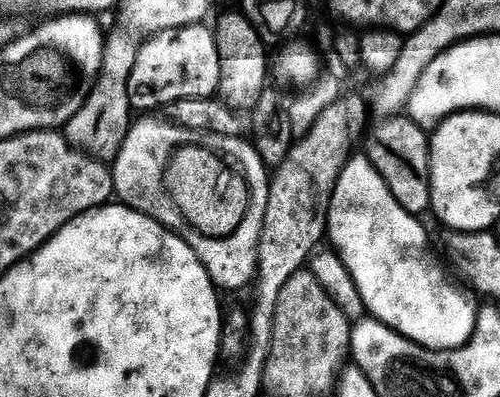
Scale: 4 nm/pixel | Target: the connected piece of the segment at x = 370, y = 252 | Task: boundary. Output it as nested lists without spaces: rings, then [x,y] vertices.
[[[359,153],[350,158],[348,163],[343,166],[342,171],[339,173],[339,180],[335,182],[335,190],[331,192],[331,206],[327,209],[329,239],[331,243],[339,239],[337,244],[334,245],[337,248],[338,257],[345,266],[351,263],[351,266],[347,269],[352,280],[355,282],[358,298],[371,310],[368,312],[370,312],[374,318],[387,324],[395,332],[400,333],[404,339],[418,343],[420,347],[426,347],[428,351],[456,351],[460,347],[468,346],[470,339],[474,335],[477,307],[474,307],[474,305],[427,260],[427,231],[411,215],[414,214],[403,207],[399,200],[396,199],[394,193],[385,185],[385,181],[377,173],[377,169],[373,169],[373,165],[367,160],[366,154]]]

